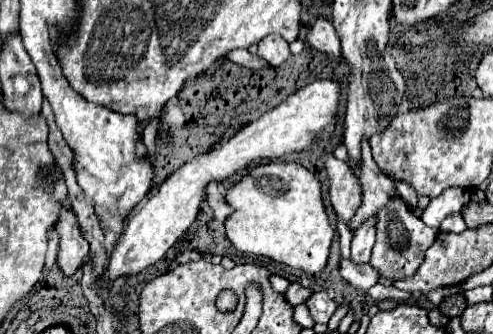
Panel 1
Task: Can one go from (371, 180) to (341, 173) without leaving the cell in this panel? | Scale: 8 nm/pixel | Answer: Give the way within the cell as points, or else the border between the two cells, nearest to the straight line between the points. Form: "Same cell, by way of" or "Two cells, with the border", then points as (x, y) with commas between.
Two cells, with the border (333, 154), (336, 159), (350, 164), (350, 167), (359, 177), (362, 186), (362, 204), (358, 211), (356, 211), (352, 222), (349, 222), (349, 226)

